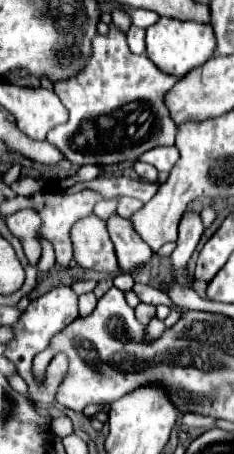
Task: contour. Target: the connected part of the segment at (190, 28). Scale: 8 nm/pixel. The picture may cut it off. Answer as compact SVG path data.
M161 17L155 25L147 27L147 57L165 73L183 77L189 71L201 67L205 61L213 57L215 49L215 35L211 25L197 23L197 21L179 21Z

